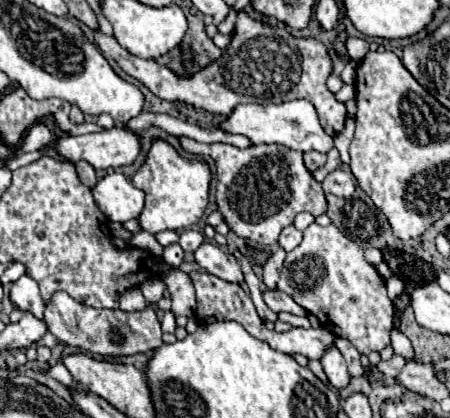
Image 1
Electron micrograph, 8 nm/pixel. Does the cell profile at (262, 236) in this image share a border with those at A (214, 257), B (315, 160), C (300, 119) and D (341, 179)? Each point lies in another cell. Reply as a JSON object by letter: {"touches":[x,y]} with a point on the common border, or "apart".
{"A":"apart","B":{"touches":[305,165]},"C":{"touches":[279,144]},"D":{"touches":[322,188]}}

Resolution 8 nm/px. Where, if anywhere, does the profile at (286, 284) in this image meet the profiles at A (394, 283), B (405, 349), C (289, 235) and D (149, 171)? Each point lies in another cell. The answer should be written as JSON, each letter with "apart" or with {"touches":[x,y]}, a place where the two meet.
{"A":{"touches":[387,292]},"B":{"touches":[390,335]},"C":{"touches":[298,243]},"D":"apart"}

